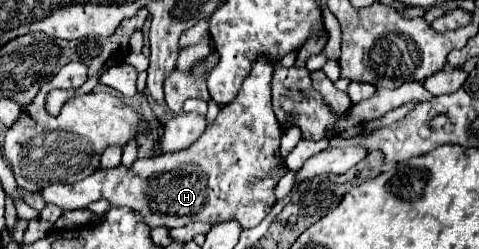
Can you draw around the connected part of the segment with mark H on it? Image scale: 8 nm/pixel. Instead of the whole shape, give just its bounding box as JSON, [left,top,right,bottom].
[38,59,286,229]

